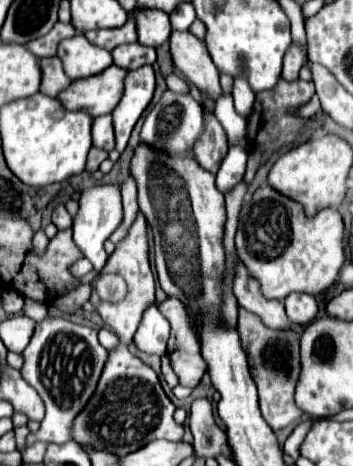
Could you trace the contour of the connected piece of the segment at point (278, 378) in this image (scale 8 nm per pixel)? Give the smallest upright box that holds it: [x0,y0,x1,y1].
[239,309,305,431]

